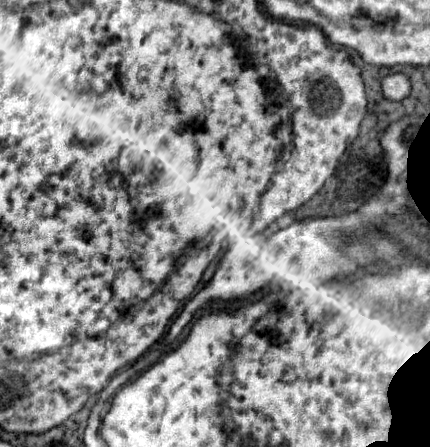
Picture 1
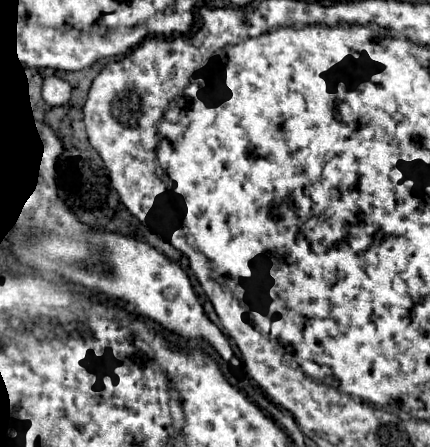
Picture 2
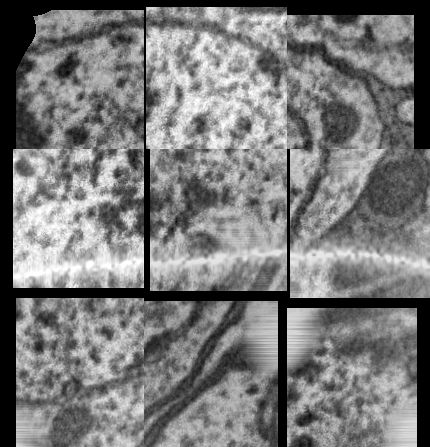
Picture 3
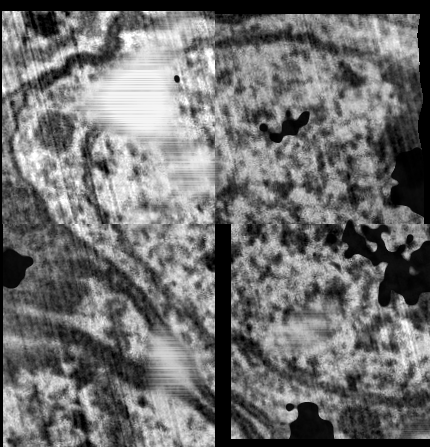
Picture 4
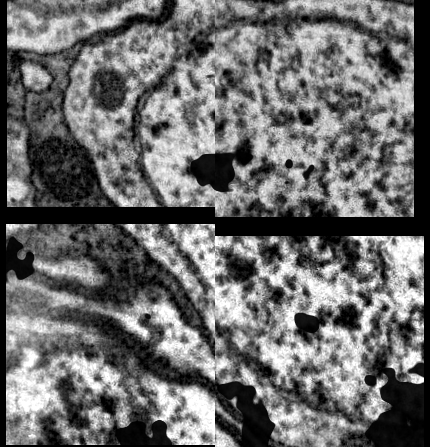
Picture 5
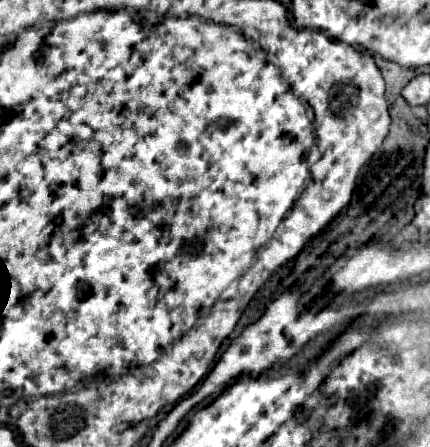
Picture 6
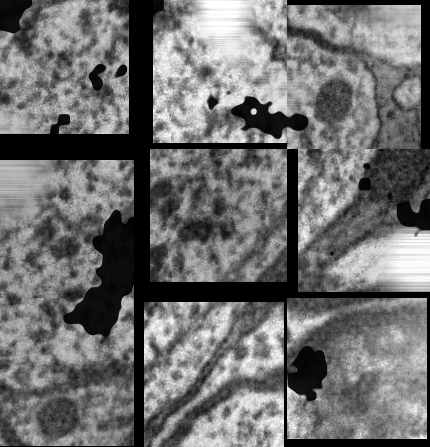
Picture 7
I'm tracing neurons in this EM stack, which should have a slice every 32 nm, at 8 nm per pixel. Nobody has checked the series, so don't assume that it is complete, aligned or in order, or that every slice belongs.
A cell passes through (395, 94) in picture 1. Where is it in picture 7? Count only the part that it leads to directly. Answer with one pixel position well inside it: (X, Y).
(408, 94)

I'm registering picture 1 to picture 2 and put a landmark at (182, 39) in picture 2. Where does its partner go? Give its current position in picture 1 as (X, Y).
(276, 20)

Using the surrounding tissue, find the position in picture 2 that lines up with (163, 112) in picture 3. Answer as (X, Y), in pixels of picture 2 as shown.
(321, 114)

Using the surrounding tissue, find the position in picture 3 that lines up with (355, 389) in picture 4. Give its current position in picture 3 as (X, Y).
(76, 387)

